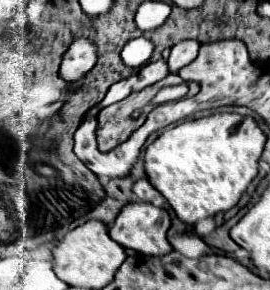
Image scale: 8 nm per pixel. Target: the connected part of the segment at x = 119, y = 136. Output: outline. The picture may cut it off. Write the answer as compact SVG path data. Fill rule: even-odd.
M169 73L169 77L165 77L165 81L159 81L157 85L151 85L149 89L131 93L129 97L125 97L125 101L117 101L117 103L101 109L97 115L97 131L95 131L97 147L101 149L101 153L107 153L113 147L121 145L123 141L127 141L131 137L131 133L143 125L151 97L163 85L177 85L177 83L183 83L183 79ZM137 109L143 109L143 115L139 119L133 119L133 111L137 111Z

